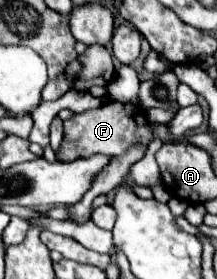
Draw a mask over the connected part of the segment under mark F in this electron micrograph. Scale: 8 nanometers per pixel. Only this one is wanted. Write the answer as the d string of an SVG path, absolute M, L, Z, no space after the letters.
M104 103L98 109L72 115L70 119L64 121L64 139L60 143L60 149L56 151L56 159L74 161L94 153L118 157L138 141L144 143L152 141L152 129L148 127L148 117L144 115L144 111L138 105L130 103Z

